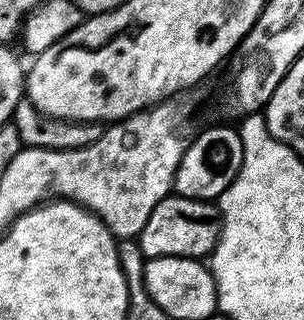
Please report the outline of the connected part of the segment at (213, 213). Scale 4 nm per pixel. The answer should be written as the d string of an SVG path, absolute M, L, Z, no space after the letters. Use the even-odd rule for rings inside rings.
M171 196L160 200L148 216L148 224L138 233L137 241L146 259L176 256L177 258L205 259L213 254L222 231L222 216L213 201L201 202L195 198Z

